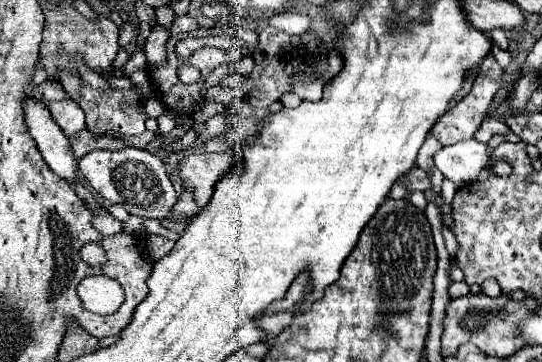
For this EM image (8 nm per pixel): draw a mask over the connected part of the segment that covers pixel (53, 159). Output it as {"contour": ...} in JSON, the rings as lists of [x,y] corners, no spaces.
{"contour":[[[26,97],[22,105],[24,105],[24,121],[28,125],[28,133],[36,141],[38,151],[42,153],[48,167],[66,181],[78,181],[76,159],[70,151],[68,137],[54,123],[48,107],[34,97]]]}

